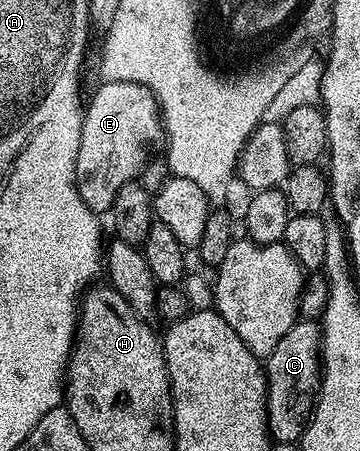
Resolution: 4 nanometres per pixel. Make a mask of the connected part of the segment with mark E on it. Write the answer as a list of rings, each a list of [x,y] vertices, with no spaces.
[[[105,81],[104,83],[101,83],[101,86],[94,91],[93,98],[91,98],[90,101],[88,98],[81,119],[81,142],[79,143],[79,151],[77,152],[77,195],[80,204],[84,206],[84,208],[92,211],[92,213],[98,215],[104,215],[104,213],[108,214],[113,208],[118,191],[120,191],[128,181],[140,178],[143,168],[145,168],[151,160],[151,154],[149,154],[149,152],[151,152],[157,144],[162,144],[162,141],[163,126],[161,123],[161,107],[157,103],[157,96],[154,95],[147,86],[140,85],[134,81]]]

